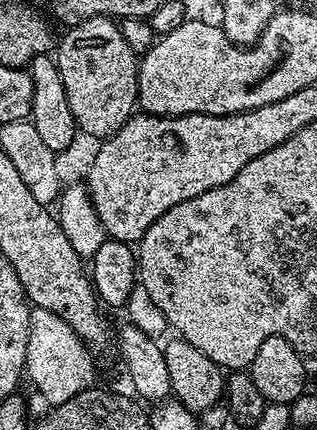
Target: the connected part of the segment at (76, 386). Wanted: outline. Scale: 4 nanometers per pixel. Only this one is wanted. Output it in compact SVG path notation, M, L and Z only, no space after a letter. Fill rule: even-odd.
M33 308L29 314L29 337L27 338L27 358L25 359L25 372L27 380L37 387L37 392L46 400L46 405L56 406L67 402L67 398L75 398L75 394L79 394L83 390L94 387L97 376L97 368L93 365L93 356L90 345L79 338L79 334L75 334L75 330L71 330L71 326L67 326L67 322L63 322L63 318L59 318L59 314L51 314L51 310L43 310L42 308Z

